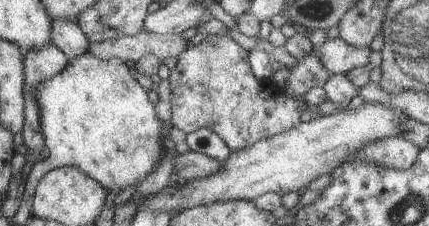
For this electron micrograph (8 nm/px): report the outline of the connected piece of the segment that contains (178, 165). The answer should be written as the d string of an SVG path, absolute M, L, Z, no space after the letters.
M193 150L178 153L174 158L175 174L185 183L193 179L205 179L205 177L217 173L221 167L223 167L222 161L217 161L217 159Z

